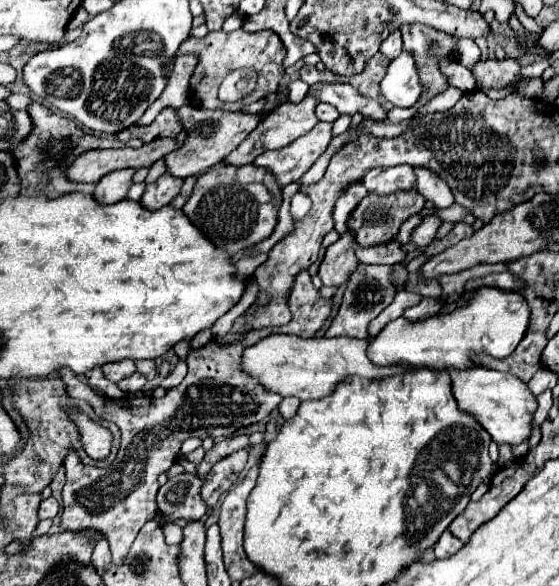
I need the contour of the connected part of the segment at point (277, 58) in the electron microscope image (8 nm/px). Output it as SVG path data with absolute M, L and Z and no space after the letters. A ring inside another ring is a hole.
M243 29L239 31L233 31L233 33L225 33L225 31L211 31L207 33L203 39L197 39L197 37L187 37L179 51L175 53L175 57L165 65L165 77L169 79L171 73L173 73L173 65L177 61L179 55L185 55L185 53L193 53L197 55L197 65L195 65L195 71L189 79L189 99L199 105L199 107L205 107L205 109L235 109L239 111L243 105L249 105L253 101L259 101L261 97L269 95L269 93L275 93L275 89L279 87L279 81L283 77L283 57L285 57L285 47L279 39L277 33L273 31L257 31L257 33L247 33ZM241 67L253 67L257 73L259 73L259 81L257 81L257 89L253 91L251 97L239 101L239 103L221 103L217 99L217 89L221 85L221 81L225 79L225 75L233 69L241 69Z

